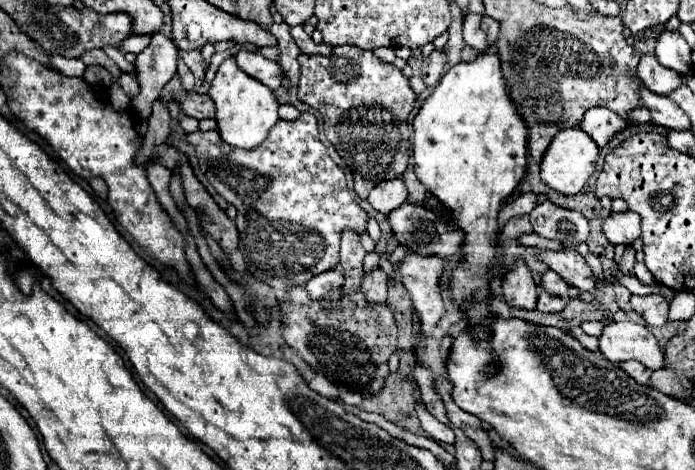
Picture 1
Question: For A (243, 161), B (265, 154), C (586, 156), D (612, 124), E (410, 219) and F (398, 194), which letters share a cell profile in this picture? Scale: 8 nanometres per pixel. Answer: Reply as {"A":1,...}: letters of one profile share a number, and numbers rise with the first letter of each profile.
{"A":1,"B":1,"C":2,"D":3,"E":4,"F":5}

